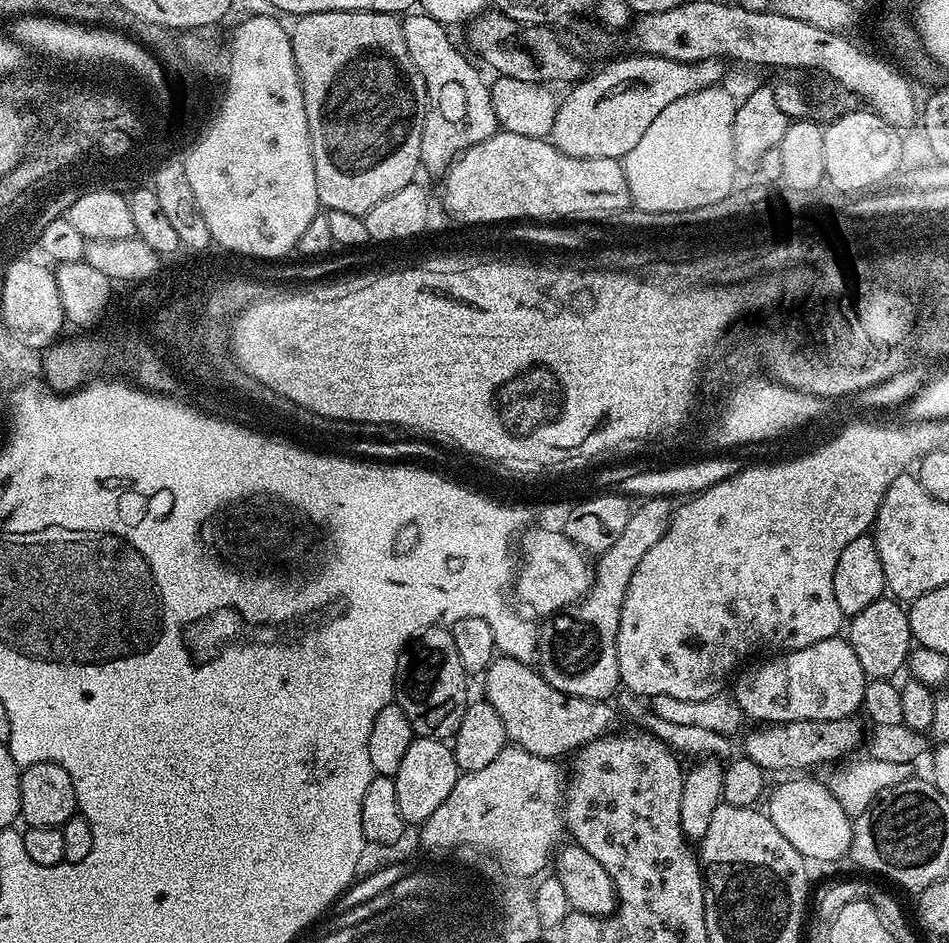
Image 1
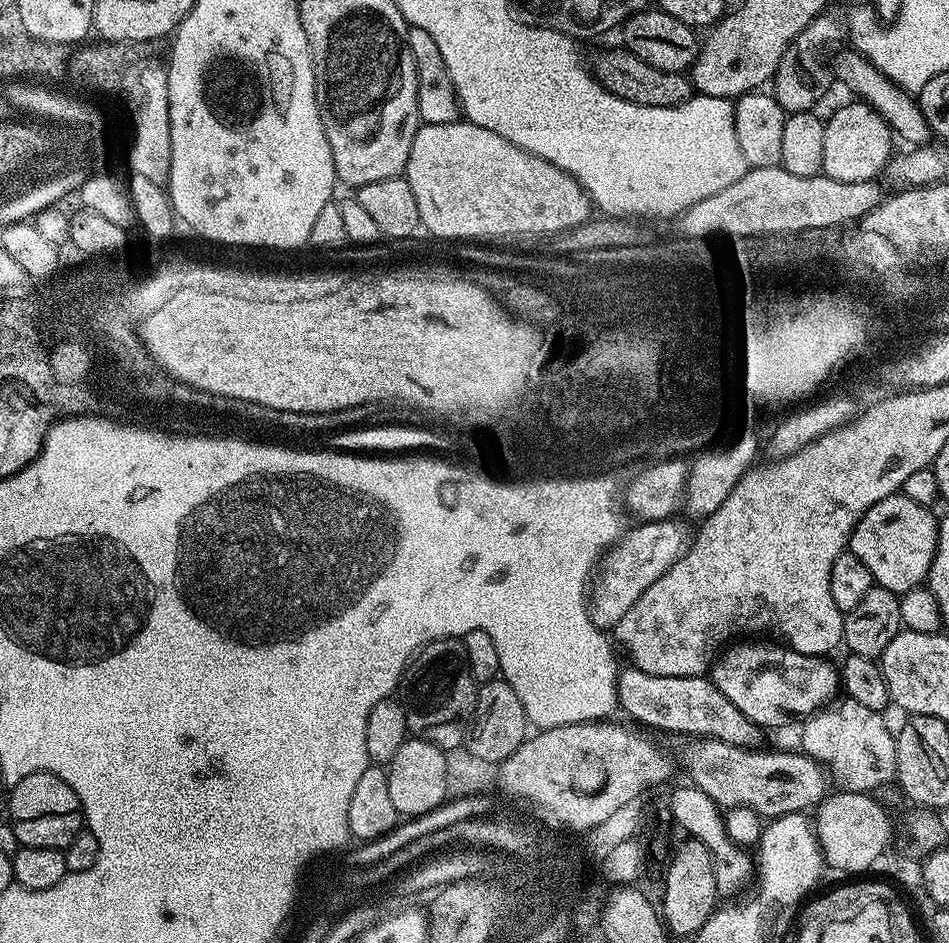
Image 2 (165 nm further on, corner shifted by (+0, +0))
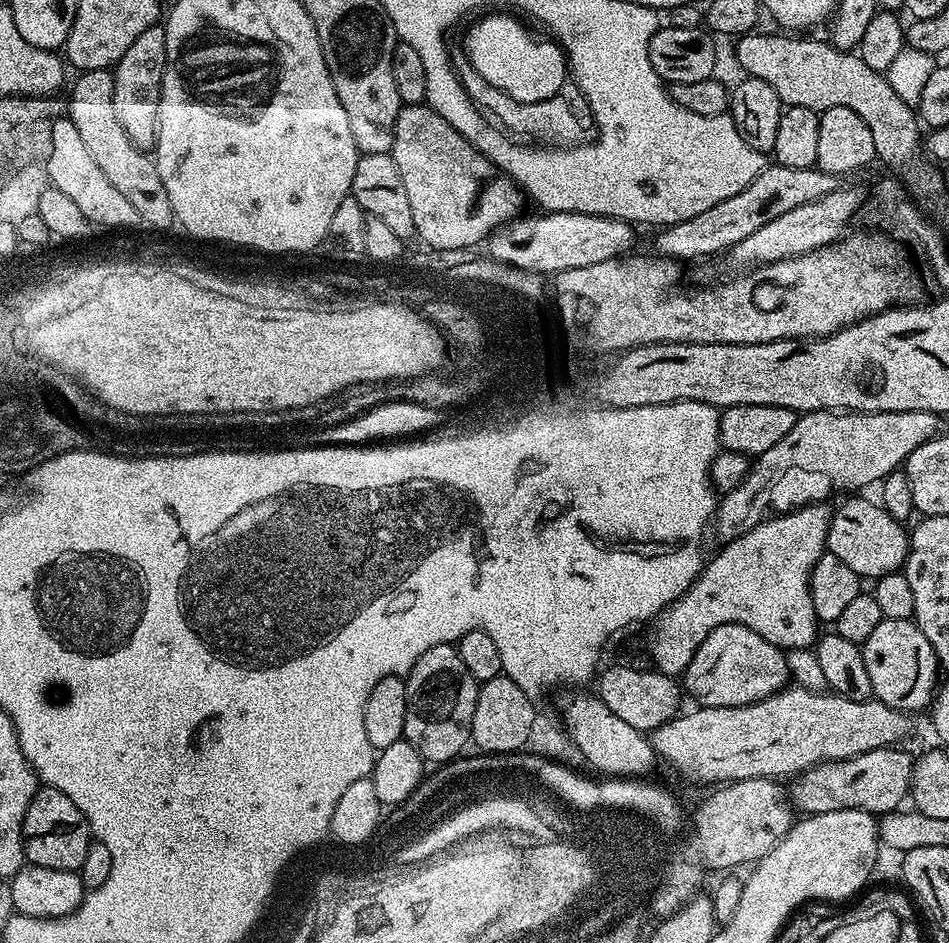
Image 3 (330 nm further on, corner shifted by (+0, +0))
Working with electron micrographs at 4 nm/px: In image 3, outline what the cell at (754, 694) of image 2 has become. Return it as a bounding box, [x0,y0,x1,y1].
[682,623,789,708]

